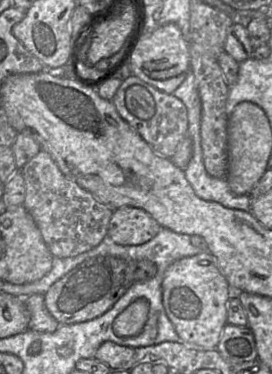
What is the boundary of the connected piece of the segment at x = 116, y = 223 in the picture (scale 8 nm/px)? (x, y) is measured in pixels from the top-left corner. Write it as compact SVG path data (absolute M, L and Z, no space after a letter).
M123 206L113 210L107 235L119 245L140 245L156 236L161 228L145 210Z

